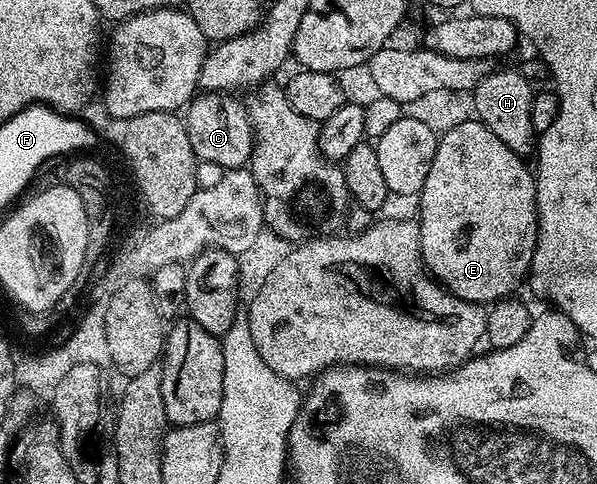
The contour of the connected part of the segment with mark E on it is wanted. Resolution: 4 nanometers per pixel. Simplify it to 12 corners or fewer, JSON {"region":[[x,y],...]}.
{"region":[[470,118],[439,135],[421,262],[492,305],[526,282],[534,172]]}

